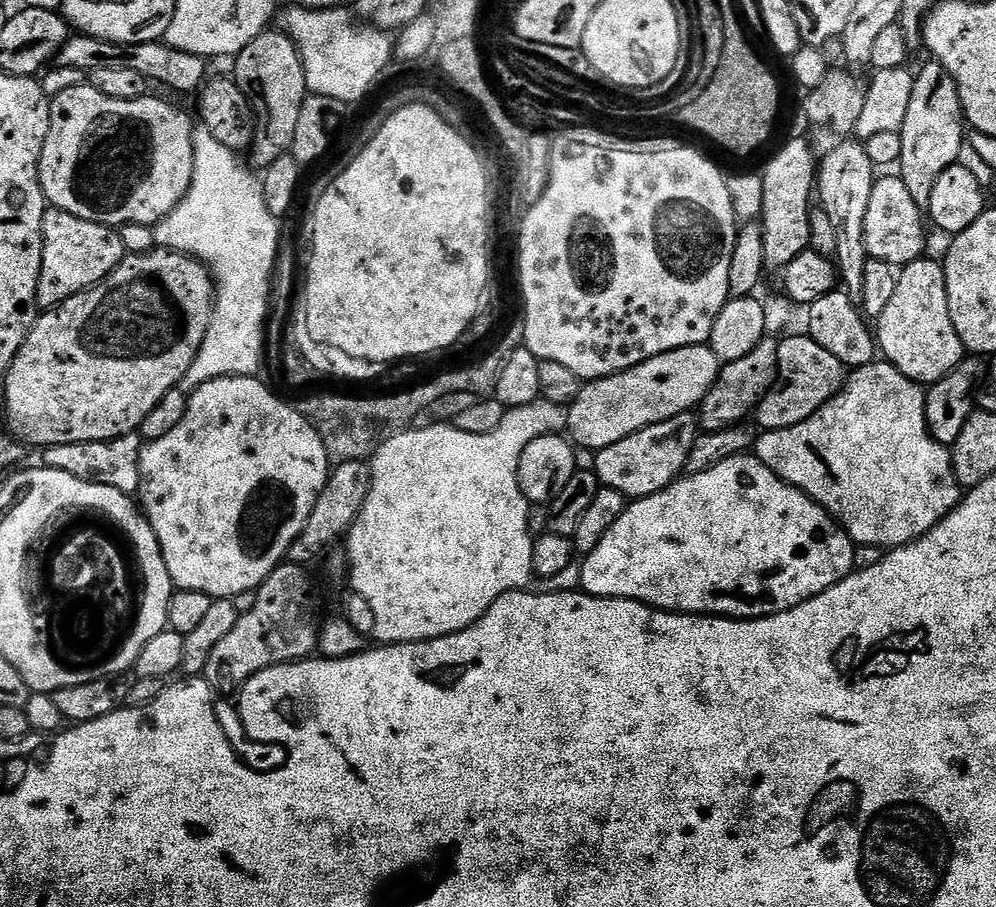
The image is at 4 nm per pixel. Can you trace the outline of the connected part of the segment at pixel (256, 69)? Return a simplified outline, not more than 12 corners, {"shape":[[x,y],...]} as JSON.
{"shape":[[266,30],[236,53],[250,164],[291,149],[309,95],[296,44]]}

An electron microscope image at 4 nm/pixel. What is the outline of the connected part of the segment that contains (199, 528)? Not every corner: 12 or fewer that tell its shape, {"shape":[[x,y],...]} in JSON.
{"shape":[[256,376],[140,449],[180,590],[255,592],[330,475]]}

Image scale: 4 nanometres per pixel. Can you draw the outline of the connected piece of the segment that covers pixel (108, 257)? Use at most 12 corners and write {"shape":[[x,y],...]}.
{"shape":[[44,214],[36,302],[51,310],[126,255],[115,227]]}

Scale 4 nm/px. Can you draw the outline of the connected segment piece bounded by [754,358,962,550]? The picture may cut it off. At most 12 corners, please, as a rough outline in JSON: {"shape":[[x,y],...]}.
{"shape":[[849,371],[754,455],[853,544],[901,548],[962,499],[925,389]]}

